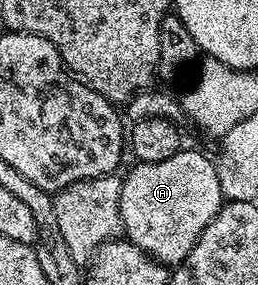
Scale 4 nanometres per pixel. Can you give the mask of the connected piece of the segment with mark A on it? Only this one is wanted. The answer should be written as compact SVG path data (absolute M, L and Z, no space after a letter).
M181 148L180 152L162 159L162 163L133 164L133 169L122 177L122 199L120 200L120 224L127 240L133 241L143 253L159 261L165 267L175 267L190 255L194 243L206 231L210 219L218 215L225 200L222 187L219 185L217 162L196 149Z

